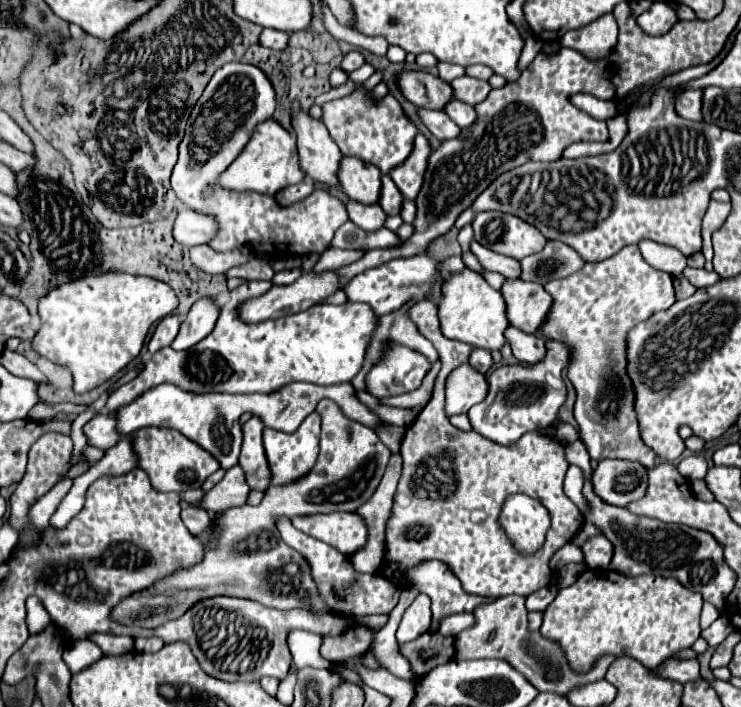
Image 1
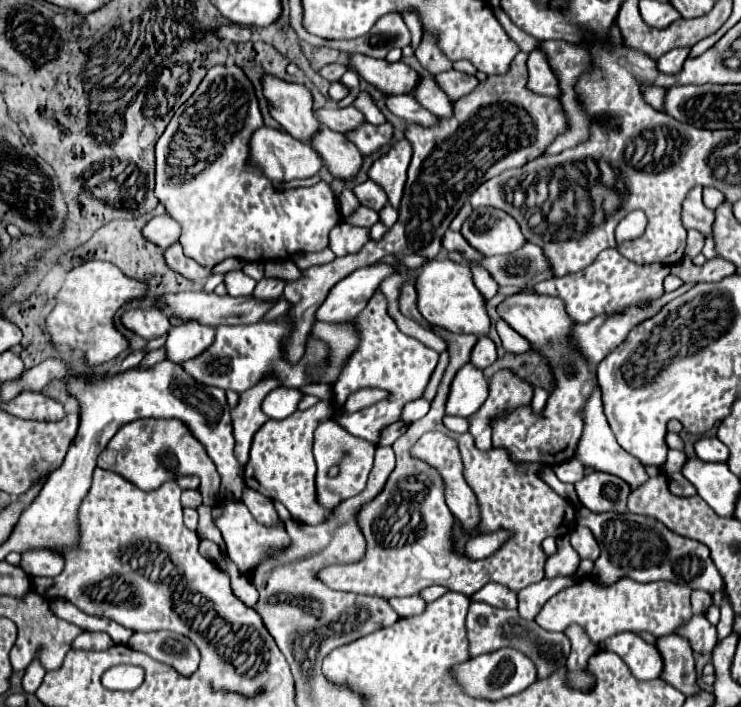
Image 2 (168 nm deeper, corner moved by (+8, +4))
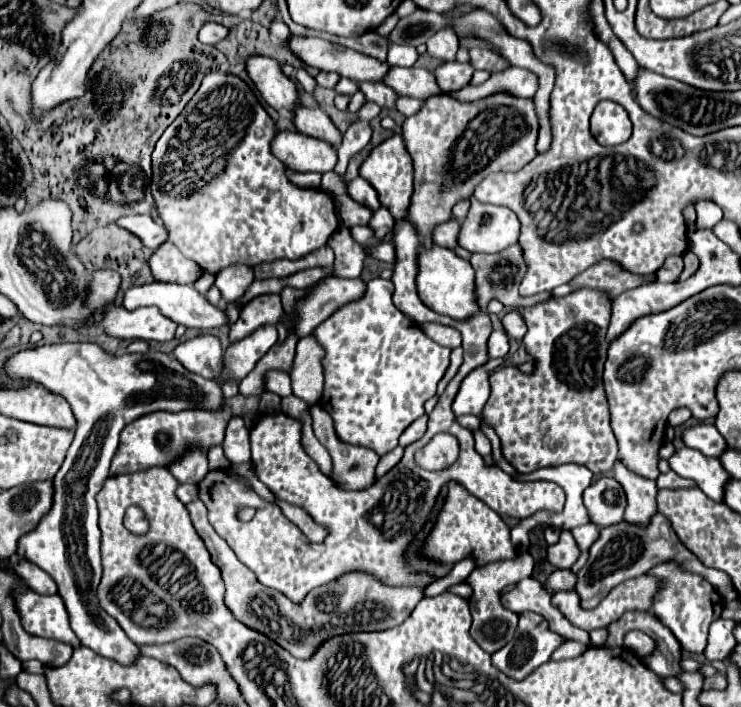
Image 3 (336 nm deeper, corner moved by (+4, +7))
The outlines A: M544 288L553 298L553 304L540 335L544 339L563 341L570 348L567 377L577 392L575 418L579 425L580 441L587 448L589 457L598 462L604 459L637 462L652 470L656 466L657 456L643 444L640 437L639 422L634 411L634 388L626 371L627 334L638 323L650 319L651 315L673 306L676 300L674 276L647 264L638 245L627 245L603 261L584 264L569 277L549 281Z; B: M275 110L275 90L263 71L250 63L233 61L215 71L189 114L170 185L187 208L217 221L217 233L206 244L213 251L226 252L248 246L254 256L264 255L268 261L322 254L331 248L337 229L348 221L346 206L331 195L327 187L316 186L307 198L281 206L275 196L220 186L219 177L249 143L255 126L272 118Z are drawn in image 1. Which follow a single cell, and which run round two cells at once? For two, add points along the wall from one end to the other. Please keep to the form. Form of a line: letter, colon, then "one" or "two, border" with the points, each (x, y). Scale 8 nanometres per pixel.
A: one
B: one

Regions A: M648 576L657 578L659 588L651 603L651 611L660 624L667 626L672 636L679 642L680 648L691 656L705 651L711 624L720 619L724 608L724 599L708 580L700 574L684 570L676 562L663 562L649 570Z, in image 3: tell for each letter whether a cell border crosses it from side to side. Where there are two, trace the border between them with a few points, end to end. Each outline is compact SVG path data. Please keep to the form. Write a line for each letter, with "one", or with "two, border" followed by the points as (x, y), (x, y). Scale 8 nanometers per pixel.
A: one

